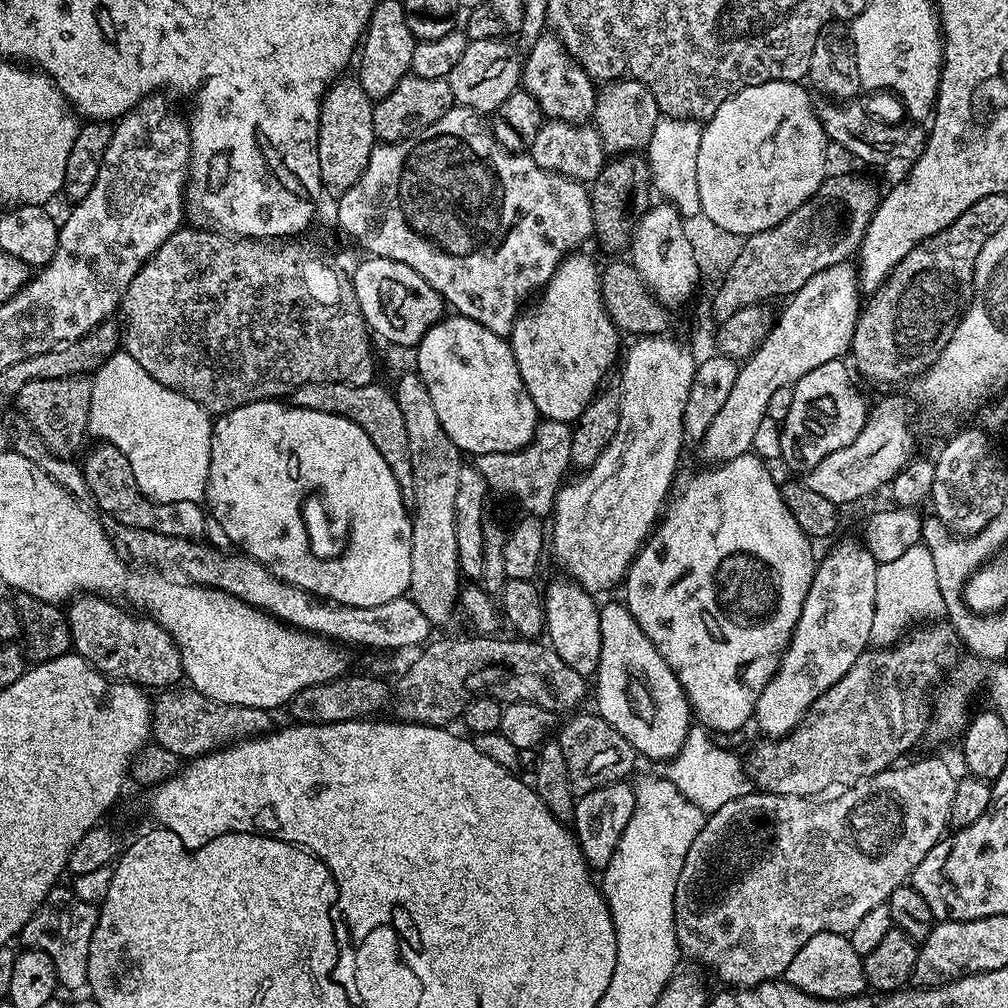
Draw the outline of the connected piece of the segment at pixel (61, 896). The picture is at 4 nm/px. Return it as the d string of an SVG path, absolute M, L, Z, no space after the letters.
M57 886L50 890L48 900L40 911L26 922L26 926L20 932L19 943L24 948L37 948L46 954L54 962L56 978L61 989L81 988L88 983L88 955L90 954L90 938L94 934L94 926L100 917L97 905L90 902L82 902L77 896L72 895L71 887Z

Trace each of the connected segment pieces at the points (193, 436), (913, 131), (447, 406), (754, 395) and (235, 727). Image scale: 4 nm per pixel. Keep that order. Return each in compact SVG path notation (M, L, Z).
M123 350L117 351L115 353L114 359L109 358L104 361L103 364L100 365L99 368L96 369L94 375L90 380L92 393L90 394L90 404L89 404L89 420L88 420L88 429L87 431L91 433L93 436L96 435L95 438L97 441L113 444L115 448L118 450L122 450L122 454L126 454L126 458L130 462L130 470L134 470L134 478L138 482L138 486L140 487L141 492L144 493L145 496L148 497L149 500L154 500L158 504L177 504L178 502L194 502L195 504L200 504L201 501L205 499L206 493L208 491L208 471L210 470L210 446L212 445L212 425L214 423L213 417L209 415L209 413L204 411L204 407L201 406L198 402L194 402L190 398L186 398L180 392L175 392L174 390L170 390L166 386L162 386L162 382L158 382L154 378L150 378L150 374L146 374L146 370L142 370L142 366L138 366L138 362L134 362L134 358L130 358L130 354Z
M848 99L843 102L824 102L820 104L818 115L820 127L833 145L845 148L856 160L864 164L884 164L887 160L917 160L924 149L925 129L916 124L883 124L875 120L862 105L859 99Z
M448 314L430 330L426 330L426 334L414 349L414 355L416 355L415 371L422 378L426 390L430 390L430 398L434 401L434 411L438 413L438 422L442 422L442 430L450 434L450 442L454 442L454 446L458 446L461 453L468 455L469 452L469 457L475 458L491 452L517 452L519 448L525 448L532 441L536 433L538 413L534 406L534 398L530 398L530 394L524 388L522 374L518 370L518 362L512 353L511 343L505 337L486 330L486 326L482 326L477 320L471 320L459 314Z
M845 262L843 264L835 264L826 270L822 270L818 274L814 274L814 278L810 278L810 282L806 282L806 286L802 286L795 292L787 301L788 304L780 312L780 317L775 317L774 323L769 327L766 338L761 344L756 347L756 353L749 356L747 360L743 361L737 367L736 377L734 378L734 387L730 390L730 398L726 398L726 402L722 406L722 410L718 410L718 414L714 414L714 418L708 422L708 430L703 433L702 440L704 440L704 456L708 462L723 462L725 460L733 460L735 456L747 456L752 452L752 443L754 442L754 434L758 431L759 424L762 423L762 418L768 415L768 407L770 406L770 397L778 390L796 384L806 374L810 374L810 370L814 370L814 366L822 366L822 362L830 362L831 360L839 360L851 349L852 339L854 338L854 330L856 323L860 317L860 310L862 307L862 300L856 297L858 293L858 272L851 263Z
M164 690L152 704L152 736L155 743L161 744L170 754L181 758L195 758L203 756L206 752L214 752L238 740L247 740L254 736L263 736L266 732L273 731L274 723L270 717L269 709L238 706L237 704L223 704L217 700L206 698L200 692L176 692L180 690Z

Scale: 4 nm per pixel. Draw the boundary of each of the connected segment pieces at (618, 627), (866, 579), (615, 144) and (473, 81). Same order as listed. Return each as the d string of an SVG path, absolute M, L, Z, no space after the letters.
M601 603L599 609L602 654L594 673L595 711L610 722L643 759L645 756L648 760L671 761L683 750L686 734L694 724L694 713L686 694L666 658L662 658L654 642L642 634L642 626L638 626L627 604Z
M860 542L840 544L817 563L798 626L794 626L776 672L766 682L762 694L758 694L754 724L765 732L765 737L779 738L796 729L812 703L822 698L838 678L845 676L869 647L877 567L876 559Z
M625 78L605 83L596 93L594 127L608 154L636 154L647 149L662 113L652 89L640 80Z
M507 39L474 40L469 42L462 58L450 70L447 82L452 91L452 99L461 108L473 108L481 114L496 111L510 94L517 91L522 84L522 56L511 48Z

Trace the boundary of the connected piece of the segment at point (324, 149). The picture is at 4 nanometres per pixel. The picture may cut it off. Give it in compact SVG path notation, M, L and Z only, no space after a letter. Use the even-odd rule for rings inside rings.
M337 79L328 85L320 101L320 129L318 130L318 170L323 189L334 196L344 193L362 176L366 162L378 141L374 134L374 103L362 90L359 79Z

